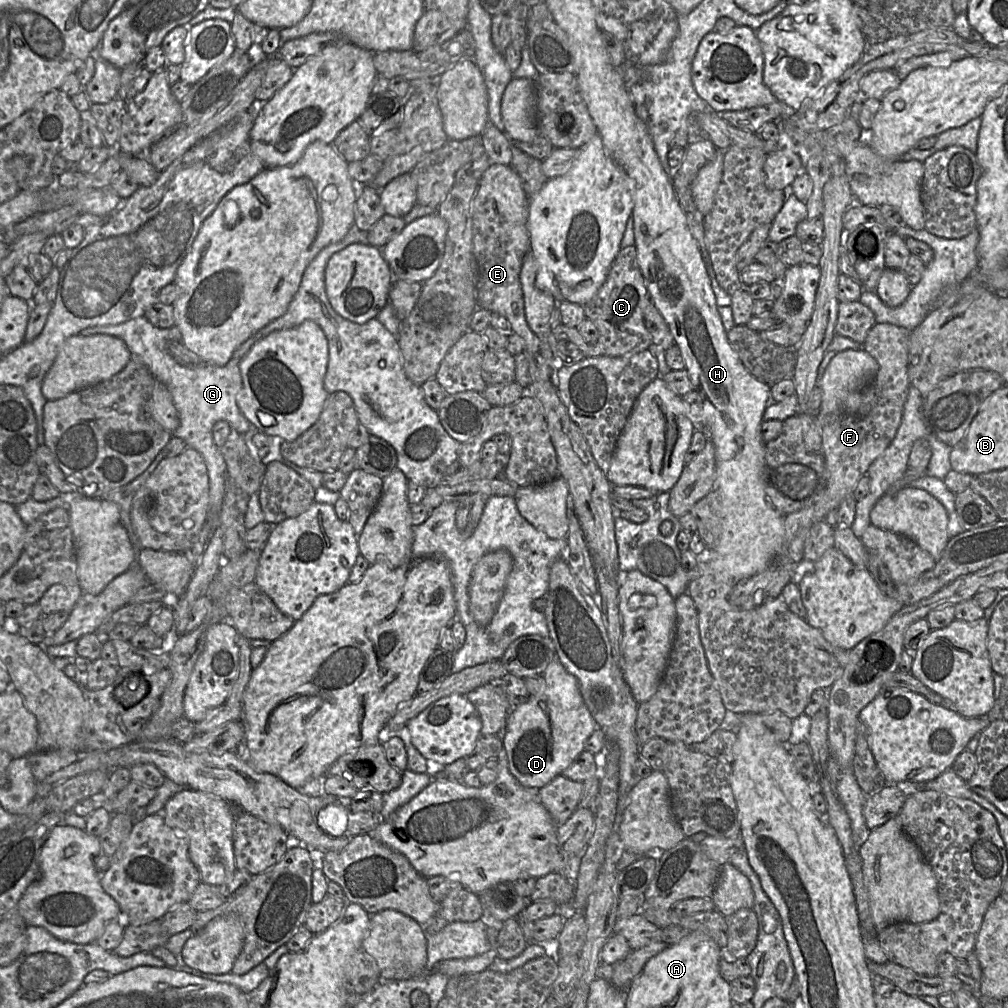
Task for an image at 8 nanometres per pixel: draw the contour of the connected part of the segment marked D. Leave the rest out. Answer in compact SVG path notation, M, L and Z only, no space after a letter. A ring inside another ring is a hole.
M558 657L551 661L542 676L545 679L544 692L537 696L530 695L526 703L514 708L508 717L505 731L501 733L509 771L522 786L535 789L541 789L561 775L585 750L585 742L597 729L597 724L580 693L577 679L567 672Z

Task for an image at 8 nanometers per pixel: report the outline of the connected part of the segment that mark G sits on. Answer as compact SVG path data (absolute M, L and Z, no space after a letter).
M137 317L117 325L95 326L83 329L80 333L82 336L91 336L97 334L110 335L119 338L125 342L130 353L131 359L137 359L143 363L154 377L165 384L173 397L173 403L179 415L179 427L172 432L172 436L183 439L187 448L193 448L198 451L204 459L209 476L209 516L211 517L213 531L219 526L219 517L221 505L224 497L225 481L226 481L226 463L222 453L222 449L218 447L213 440L212 428L217 421L224 420L228 422L232 429L239 434L245 434L250 428L255 428L257 432L261 432L256 428L238 408L236 399L242 387L242 378L240 374L240 362L247 354L254 340L252 335L248 340L241 344L232 354L231 359L223 366L215 366L211 364L201 364L196 367L186 367L176 362L167 352L166 344L169 341L182 341L180 330L177 326L170 328L158 328L152 325L145 317Z

